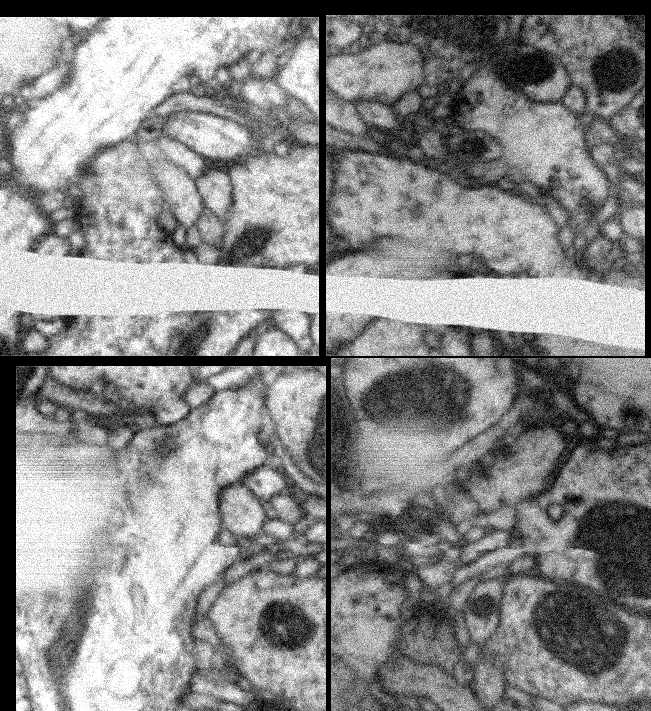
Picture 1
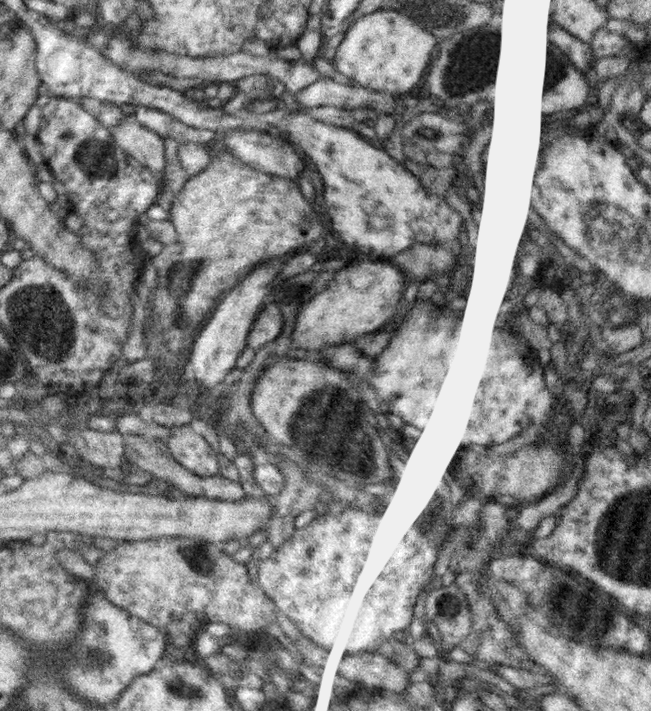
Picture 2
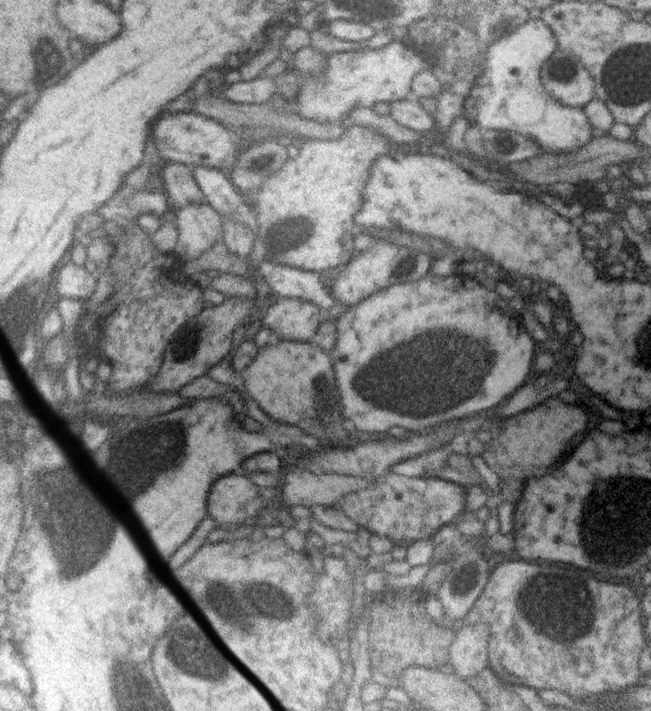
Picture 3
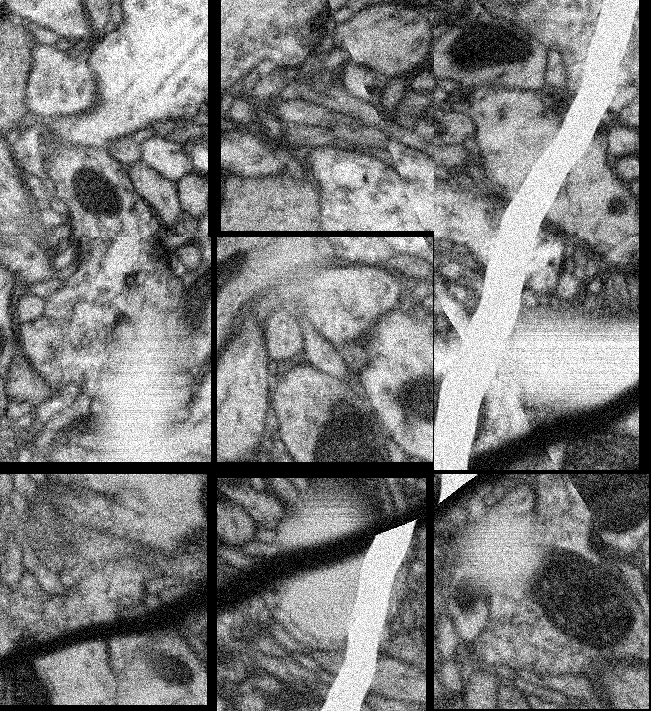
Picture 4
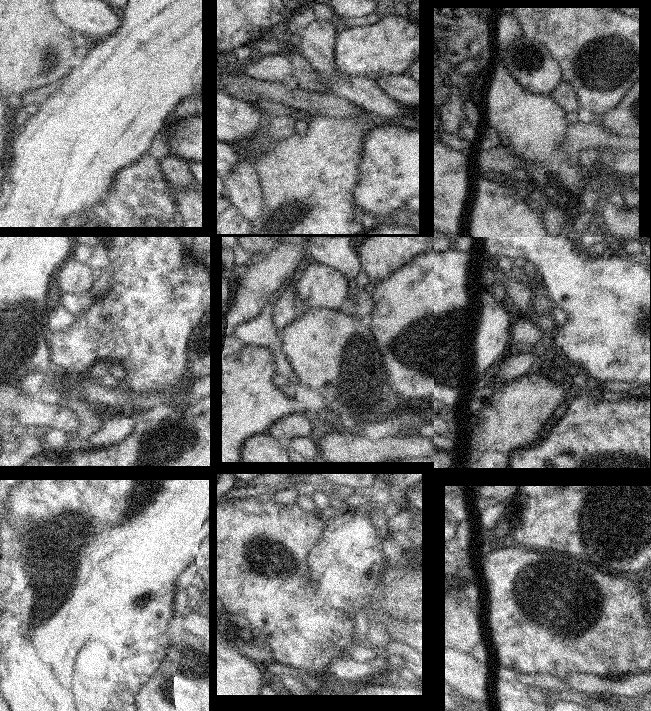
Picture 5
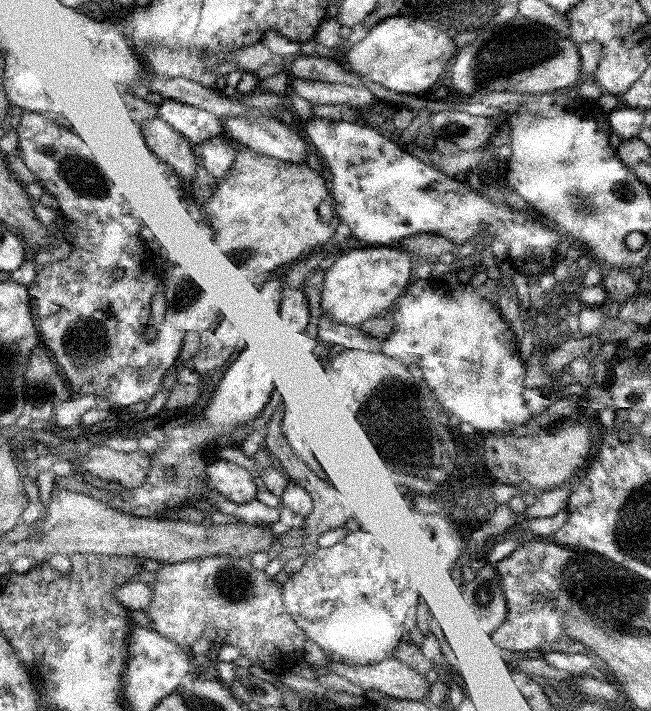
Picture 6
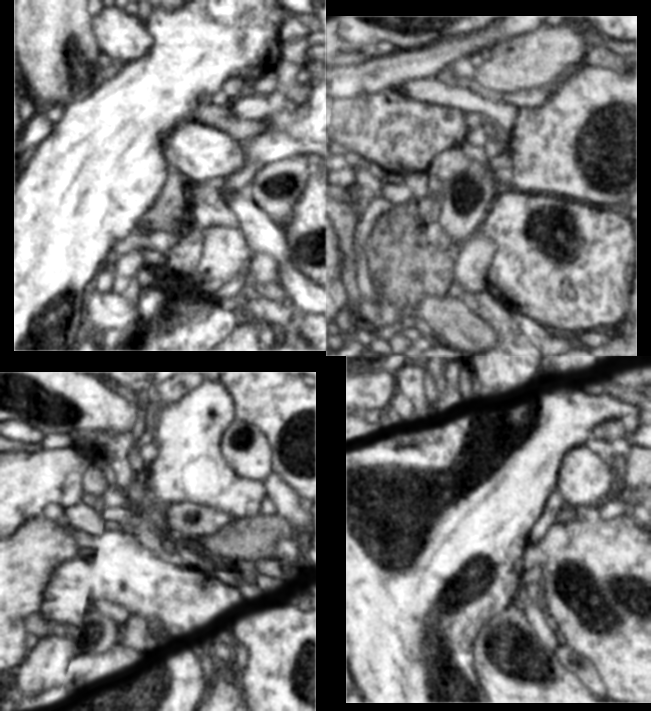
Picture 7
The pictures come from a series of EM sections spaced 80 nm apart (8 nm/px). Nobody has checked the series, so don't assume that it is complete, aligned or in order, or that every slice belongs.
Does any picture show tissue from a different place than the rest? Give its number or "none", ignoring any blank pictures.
none

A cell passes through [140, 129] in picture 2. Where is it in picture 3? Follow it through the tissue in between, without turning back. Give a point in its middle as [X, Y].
[200, 226]

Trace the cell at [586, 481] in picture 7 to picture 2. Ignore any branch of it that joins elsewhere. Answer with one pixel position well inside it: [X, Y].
[187, 446]

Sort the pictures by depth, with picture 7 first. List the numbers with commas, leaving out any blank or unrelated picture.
7, 3, 5, 1, 4, 6, 2

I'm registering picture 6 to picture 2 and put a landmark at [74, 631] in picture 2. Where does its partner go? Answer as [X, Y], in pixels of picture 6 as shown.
[106, 655]

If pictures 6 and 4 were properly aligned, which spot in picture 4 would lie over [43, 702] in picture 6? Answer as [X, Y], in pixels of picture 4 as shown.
[18, 676]

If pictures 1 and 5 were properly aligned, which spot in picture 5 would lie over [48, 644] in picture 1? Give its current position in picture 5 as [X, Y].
[16, 628]

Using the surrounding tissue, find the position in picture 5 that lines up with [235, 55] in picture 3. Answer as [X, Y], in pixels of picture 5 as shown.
[241, 31]

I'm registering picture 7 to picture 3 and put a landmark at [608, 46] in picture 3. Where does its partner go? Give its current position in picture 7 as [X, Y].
[281, 412]

